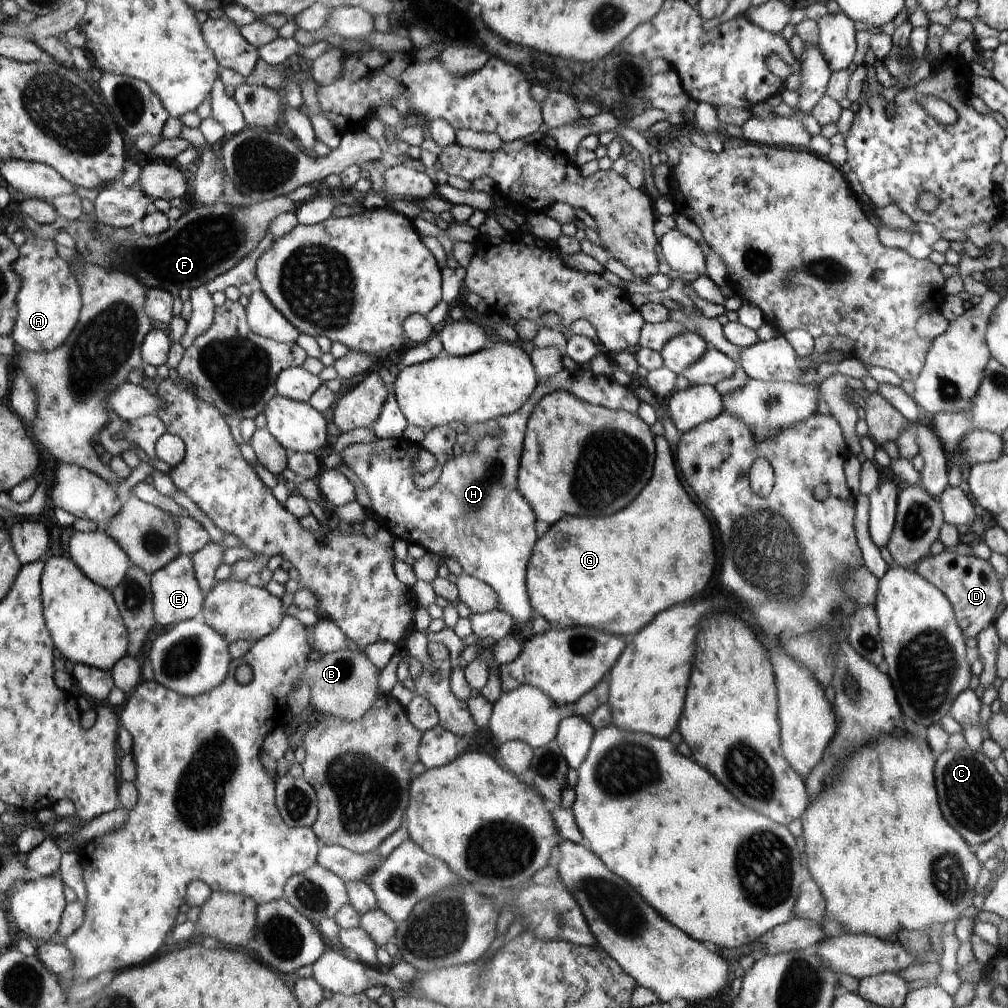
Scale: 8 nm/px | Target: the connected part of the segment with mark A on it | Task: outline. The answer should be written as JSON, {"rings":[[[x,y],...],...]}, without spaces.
{"rings":[[[33,236],[18,246],[18,254],[13,267],[20,278],[20,290],[16,294],[15,328],[11,338],[18,350],[36,353],[57,350],[78,324],[83,308],[80,286],[70,272],[70,264],[58,255],[53,240]]]}

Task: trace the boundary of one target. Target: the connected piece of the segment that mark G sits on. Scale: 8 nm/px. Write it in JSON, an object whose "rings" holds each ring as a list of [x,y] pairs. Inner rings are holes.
{"rings":[[[655,437],[655,462],[653,465],[653,474],[646,488],[640,492],[640,496],[622,512],[616,512],[612,516],[602,516],[602,518],[564,518],[556,522],[534,546],[534,552],[528,562],[526,570],[527,594],[533,611],[540,614],[555,629],[563,630],[571,627],[582,626],[597,629],[604,633],[612,632],[618,636],[626,637],[626,634],[632,634],[640,628],[644,628],[652,618],[660,612],[666,610],[674,604],[682,604],[694,596],[698,596],[712,580],[714,576],[714,538],[712,538],[712,526],[706,518],[706,514],[694,504],[694,500],[686,494],[678,478],[676,457],[674,448],[665,440],[664,437]]]}

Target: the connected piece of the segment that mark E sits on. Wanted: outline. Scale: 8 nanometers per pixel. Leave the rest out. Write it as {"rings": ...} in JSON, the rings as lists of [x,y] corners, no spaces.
{"rings":[[[180,554],[173,562],[153,573],[149,578],[153,597],[153,612],[157,624],[175,626],[180,622],[201,616],[205,597],[197,584],[190,556]]]}

